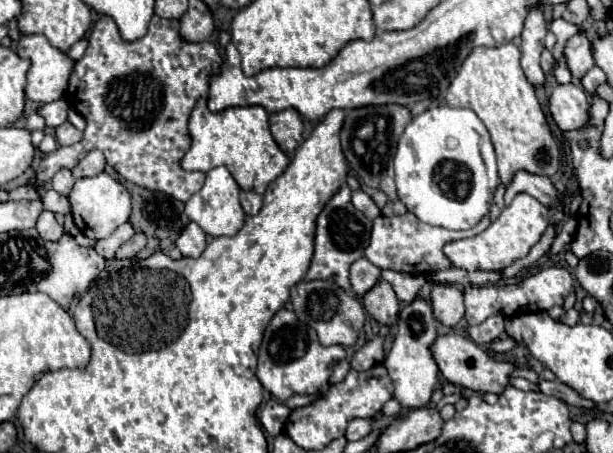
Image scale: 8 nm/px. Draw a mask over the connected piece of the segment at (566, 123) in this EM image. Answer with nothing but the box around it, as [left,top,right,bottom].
[549,83,589,131]

